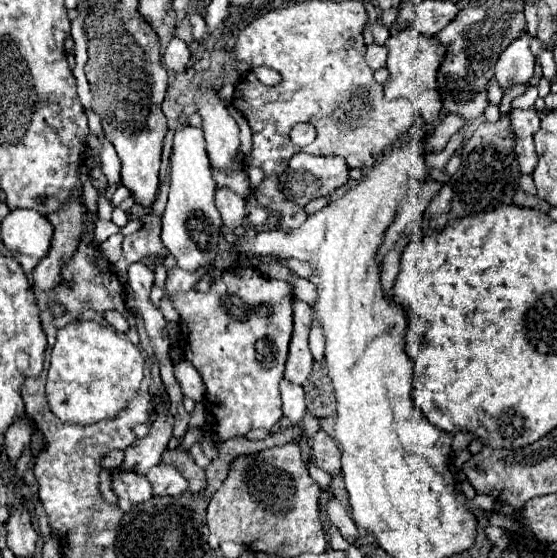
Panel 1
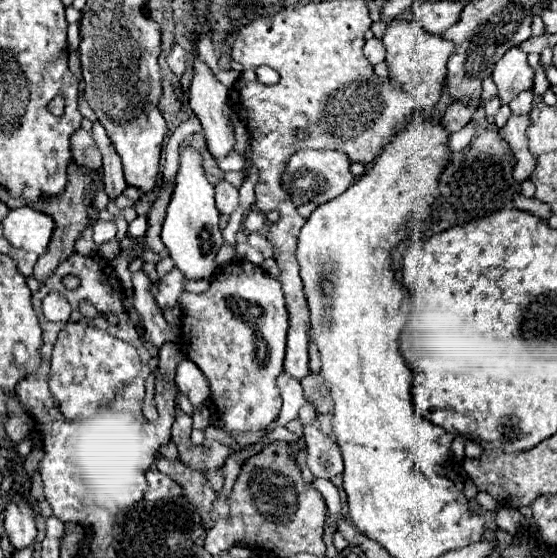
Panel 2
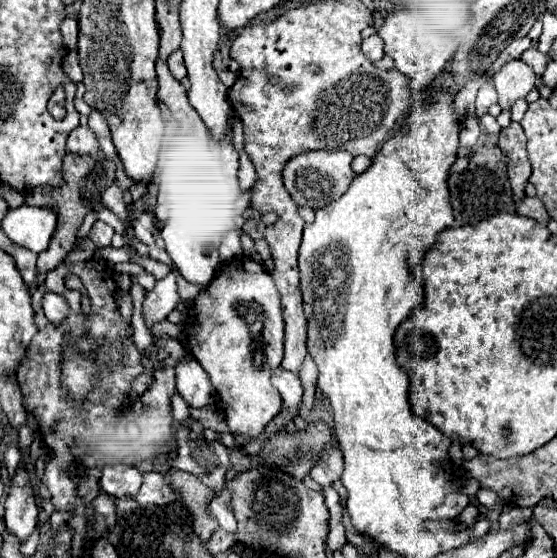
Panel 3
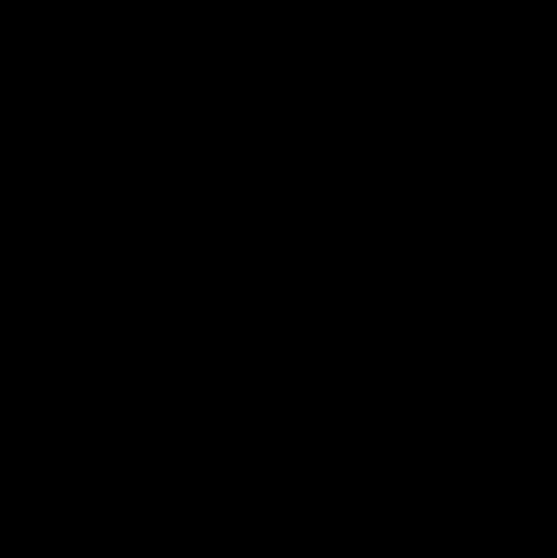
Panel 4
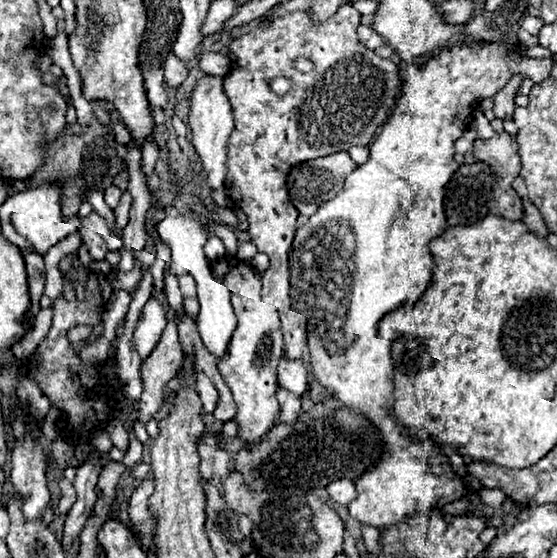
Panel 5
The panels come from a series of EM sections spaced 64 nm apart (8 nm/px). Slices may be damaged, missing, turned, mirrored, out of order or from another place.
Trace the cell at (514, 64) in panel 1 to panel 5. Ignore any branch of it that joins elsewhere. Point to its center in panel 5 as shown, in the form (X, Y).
(505, 103)

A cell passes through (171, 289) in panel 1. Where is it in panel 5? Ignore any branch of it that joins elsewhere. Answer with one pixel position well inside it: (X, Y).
(145, 338)

